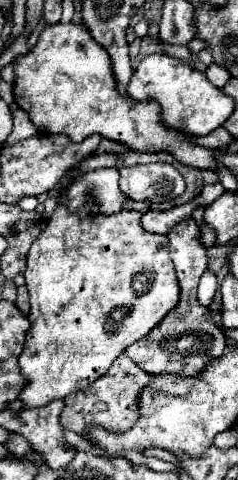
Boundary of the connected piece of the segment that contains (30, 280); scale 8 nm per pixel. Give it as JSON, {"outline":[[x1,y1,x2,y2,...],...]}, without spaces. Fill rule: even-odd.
{"outline":[[57,205,55,211,51,213,51,217,47,219,47,227,37,237,37,241,33,241,29,255,27,255,25,285,27,285,29,297,31,297,31,311,29,311,31,329,27,331,25,349,19,357,19,367,21,367,23,375,29,377,29,383,23,387,23,391,19,395,19,399,25,403,27,409,43,407,43,405,47,405,49,401,55,401,55,399,65,399,75,389,85,389,87,385,97,381,97,377,103,377,109,371,109,367,113,365,113,361,131,343,145,337,145,333,149,333,149,329,153,329,179,301,179,281,177,281,177,275,175,275,173,261,169,257,169,239,165,235,155,235,155,233,145,231,143,225,141,225,141,213,139,211,121,209,121,213,103,215,103,213,97,213,97,209,93,209,93,205,85,205,85,209,81,209,81,211,83,211,83,215,81,213,69,213,69,209,65,209,65,205]]}

